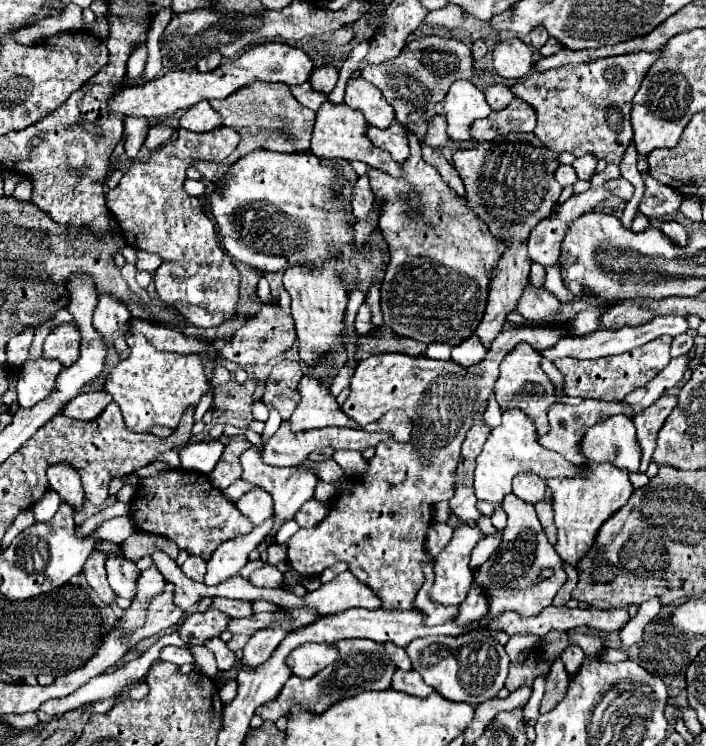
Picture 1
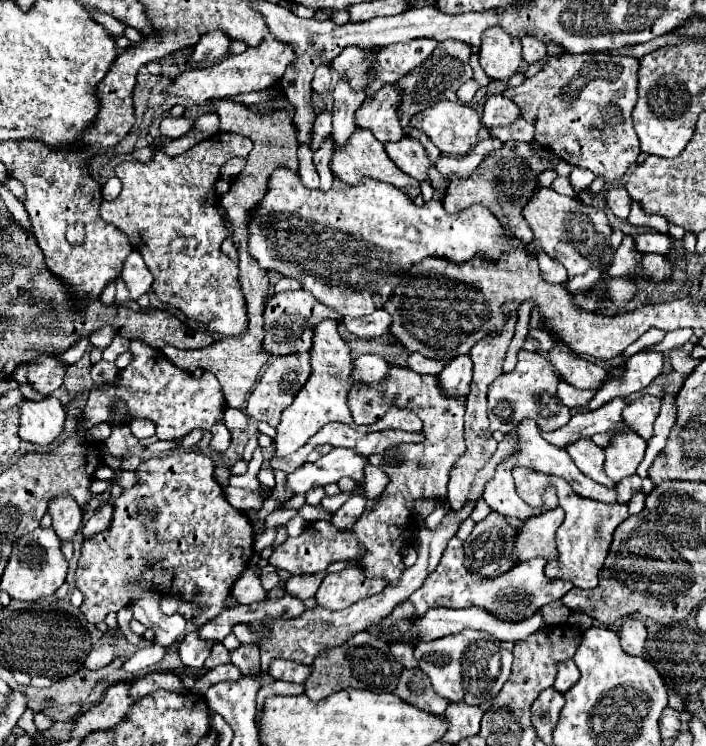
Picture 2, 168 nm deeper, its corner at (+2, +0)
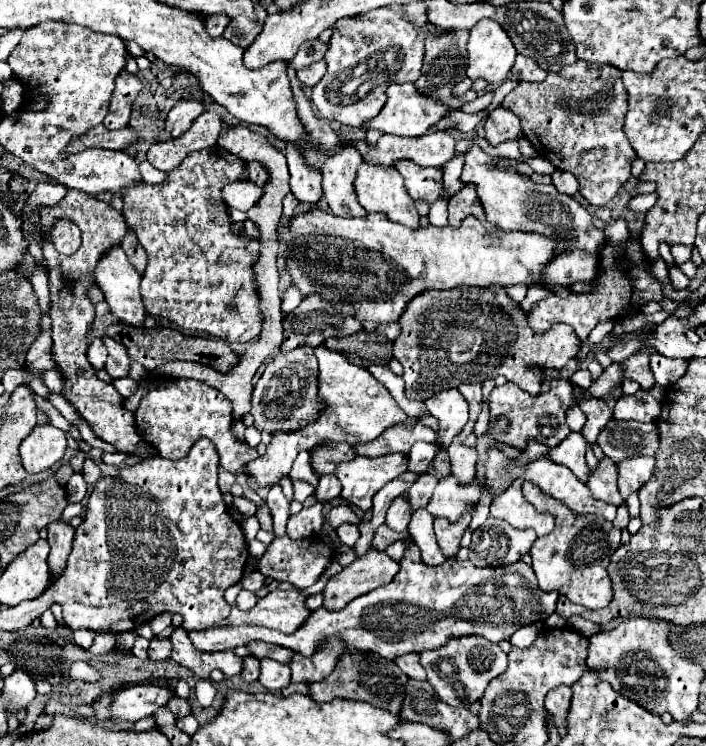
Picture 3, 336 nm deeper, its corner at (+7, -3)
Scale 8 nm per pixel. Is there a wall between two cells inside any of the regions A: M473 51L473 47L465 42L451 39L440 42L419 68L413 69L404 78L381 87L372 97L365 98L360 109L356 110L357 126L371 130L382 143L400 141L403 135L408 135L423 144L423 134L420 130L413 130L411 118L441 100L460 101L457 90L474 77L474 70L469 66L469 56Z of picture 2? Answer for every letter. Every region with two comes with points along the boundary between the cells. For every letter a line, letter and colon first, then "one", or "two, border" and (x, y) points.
A: two, border (391, 83), (399, 92), (397, 94), (396, 113), (400, 128), (404, 134)

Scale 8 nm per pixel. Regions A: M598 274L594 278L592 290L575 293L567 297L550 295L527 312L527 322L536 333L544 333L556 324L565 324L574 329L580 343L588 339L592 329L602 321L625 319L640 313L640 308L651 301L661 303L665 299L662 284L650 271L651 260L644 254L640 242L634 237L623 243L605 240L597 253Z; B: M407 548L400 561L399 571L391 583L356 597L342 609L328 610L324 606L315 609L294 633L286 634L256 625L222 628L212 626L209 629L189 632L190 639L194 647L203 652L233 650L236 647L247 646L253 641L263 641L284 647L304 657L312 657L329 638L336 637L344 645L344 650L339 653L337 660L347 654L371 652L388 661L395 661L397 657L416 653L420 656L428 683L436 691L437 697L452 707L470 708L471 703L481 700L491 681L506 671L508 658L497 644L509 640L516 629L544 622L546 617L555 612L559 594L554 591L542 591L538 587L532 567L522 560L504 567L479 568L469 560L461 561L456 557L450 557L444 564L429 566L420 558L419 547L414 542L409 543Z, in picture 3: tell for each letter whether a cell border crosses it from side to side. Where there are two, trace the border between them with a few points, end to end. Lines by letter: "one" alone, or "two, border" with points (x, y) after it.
A: one
B: two, border (496, 644), (483, 636), (469, 634), (451, 637), (438, 648), (423, 650), (418, 653)

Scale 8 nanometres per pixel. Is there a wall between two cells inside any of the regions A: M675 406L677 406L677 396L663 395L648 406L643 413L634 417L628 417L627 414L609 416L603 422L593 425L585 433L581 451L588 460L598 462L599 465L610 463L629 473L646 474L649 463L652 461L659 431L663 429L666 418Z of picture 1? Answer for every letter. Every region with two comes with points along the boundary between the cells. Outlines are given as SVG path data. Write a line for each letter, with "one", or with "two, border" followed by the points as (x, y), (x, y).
A: two, border (632, 417), (635, 436), (642, 450), (638, 471)

